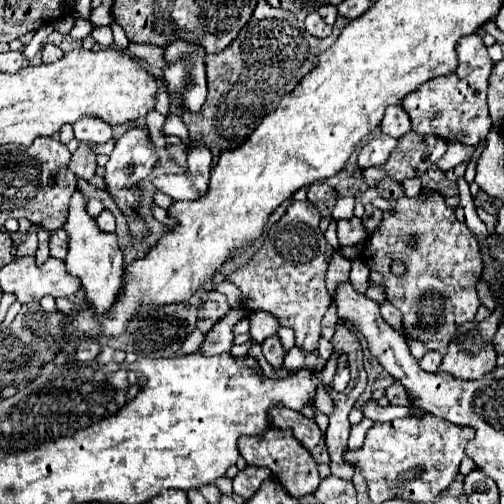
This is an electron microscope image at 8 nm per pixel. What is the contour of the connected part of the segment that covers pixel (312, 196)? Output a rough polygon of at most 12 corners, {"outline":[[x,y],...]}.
{"outline":[[315,182],[307,192],[313,204],[327,202],[335,190],[323,182]]}

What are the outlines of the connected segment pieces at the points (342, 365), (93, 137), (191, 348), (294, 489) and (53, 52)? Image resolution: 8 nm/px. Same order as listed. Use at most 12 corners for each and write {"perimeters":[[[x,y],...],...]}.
{"perimeters":[[[337,358],[337,372],[331,380],[335,392],[343,392],[351,380],[349,360]],[[97,116],[73,124],[77,140],[105,144],[111,126]],[[195,330],[185,344],[181,354],[199,352],[205,340],[205,332]],[[289,428],[241,436],[249,466],[269,468],[293,498],[319,488],[317,462]],[[53,44],[43,50],[43,62],[57,62],[65,52]]]}

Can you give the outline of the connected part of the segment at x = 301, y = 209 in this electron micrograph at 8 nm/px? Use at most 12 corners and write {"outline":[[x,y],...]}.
{"outline":[[291,202],[229,276],[315,350],[333,298],[321,212]]}

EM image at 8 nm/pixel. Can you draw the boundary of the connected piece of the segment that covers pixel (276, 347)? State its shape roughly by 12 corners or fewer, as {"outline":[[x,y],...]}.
{"outline":[[277,334],[261,342],[263,354],[273,368],[283,366],[285,350]]}

